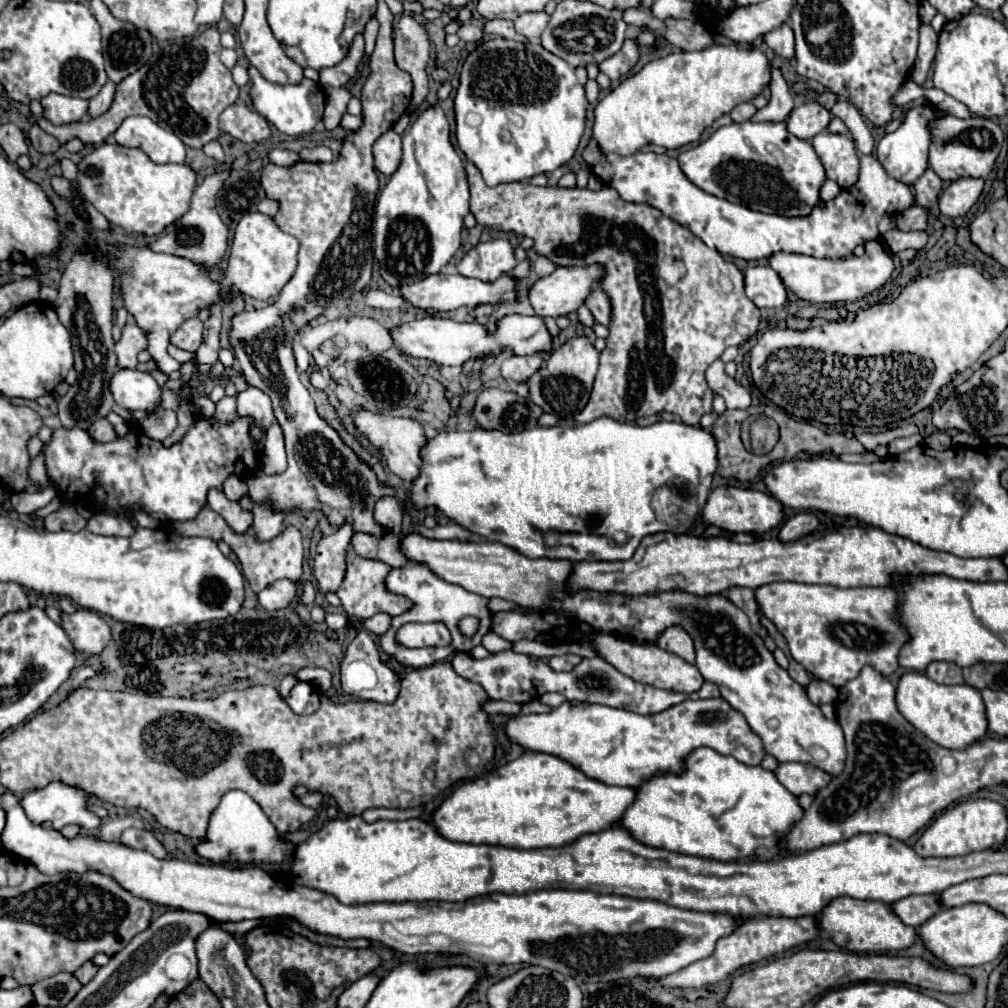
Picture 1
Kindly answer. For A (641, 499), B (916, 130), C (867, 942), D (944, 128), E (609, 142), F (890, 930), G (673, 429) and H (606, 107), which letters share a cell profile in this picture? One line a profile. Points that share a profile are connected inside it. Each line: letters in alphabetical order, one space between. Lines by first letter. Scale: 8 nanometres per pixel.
A G
B
C F
D
E H

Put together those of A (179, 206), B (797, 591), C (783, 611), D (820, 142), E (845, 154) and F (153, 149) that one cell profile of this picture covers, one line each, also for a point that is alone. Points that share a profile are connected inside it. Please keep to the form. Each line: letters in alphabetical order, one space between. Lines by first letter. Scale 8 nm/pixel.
A
B C
D E
F

